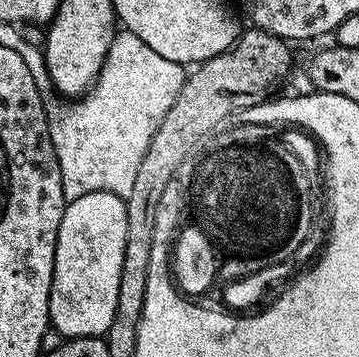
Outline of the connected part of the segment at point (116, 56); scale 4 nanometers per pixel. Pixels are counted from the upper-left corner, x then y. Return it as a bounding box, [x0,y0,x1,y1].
[47,28,186,200]

